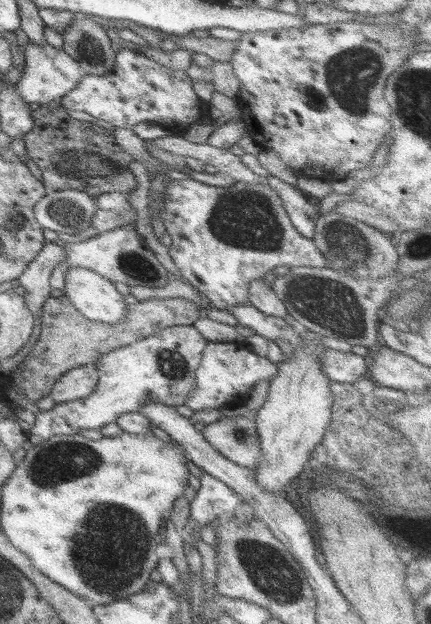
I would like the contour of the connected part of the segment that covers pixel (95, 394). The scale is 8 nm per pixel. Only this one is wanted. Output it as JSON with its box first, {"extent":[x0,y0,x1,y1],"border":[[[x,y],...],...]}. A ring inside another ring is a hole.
{"extent":[25,325,207,446],"border":[[[171,325],[135,339],[131,344],[111,349],[99,355],[99,358],[93,363],[97,371],[97,384],[86,397],[54,404],[52,408],[25,419],[27,445],[34,446],[46,442],[51,436],[72,436],[78,434],[82,429],[98,429],[107,423],[114,422],[119,415],[132,410],[138,412],[138,408],[146,400],[154,400],[173,408],[176,405],[182,405],[195,386],[194,374],[207,342],[207,339],[204,339],[192,325]]]}

